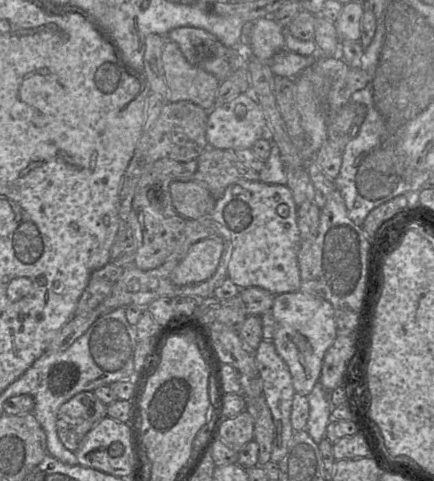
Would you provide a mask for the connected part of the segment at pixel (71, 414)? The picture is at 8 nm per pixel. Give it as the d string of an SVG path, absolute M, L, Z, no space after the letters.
M79 392L58 411L58 437L67 449L75 452L86 434L106 417L107 405L94 392Z

